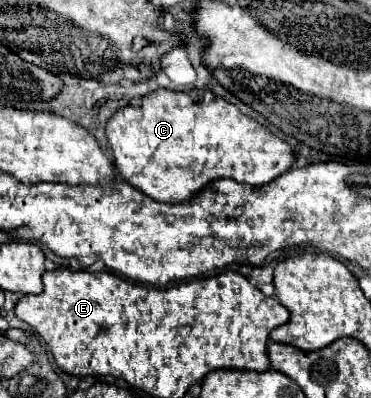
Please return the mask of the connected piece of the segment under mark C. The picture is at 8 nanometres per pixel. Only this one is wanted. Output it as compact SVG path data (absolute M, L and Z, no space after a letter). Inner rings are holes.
M156 89L144 95L138 107L126 105L118 109L108 119L106 139L122 179L132 183L136 189L144 191L148 197L164 203L186 201L192 197L192 193L200 191L210 181L220 177L260 187L286 173L294 163L294 151L286 141L282 141L264 125L246 117L234 105L230 105L228 101L224 101L208 89L192 89L182 93Z

